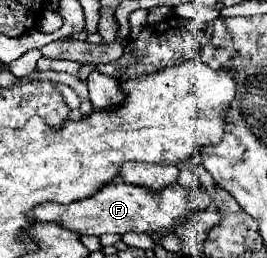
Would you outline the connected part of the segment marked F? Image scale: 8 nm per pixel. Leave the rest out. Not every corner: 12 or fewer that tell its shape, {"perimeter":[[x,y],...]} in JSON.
{"perimeter":[[197,181],[109,183],[77,203],[35,207],[81,235],[153,233],[213,207]]}

